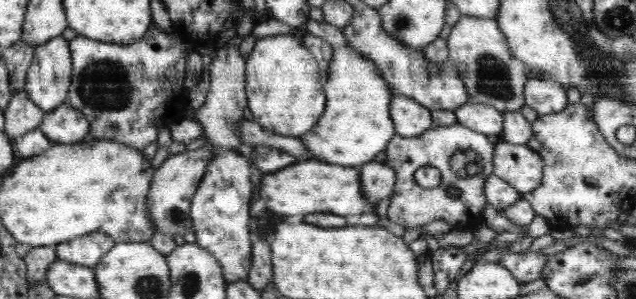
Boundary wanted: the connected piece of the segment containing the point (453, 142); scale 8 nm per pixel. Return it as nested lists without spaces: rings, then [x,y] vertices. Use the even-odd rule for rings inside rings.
[[[465,125],[433,126],[417,137],[405,138],[400,134],[385,146],[383,163],[395,169],[395,186],[390,195],[391,204],[387,217],[391,222],[405,227],[405,232],[433,222],[445,220],[451,230],[474,232],[485,226],[482,217],[488,200],[485,182],[493,174],[495,138],[467,128]],[[421,166],[435,166],[441,172],[442,184],[435,188],[422,188],[413,174]],[[448,187],[458,188],[459,198],[447,194]]]

